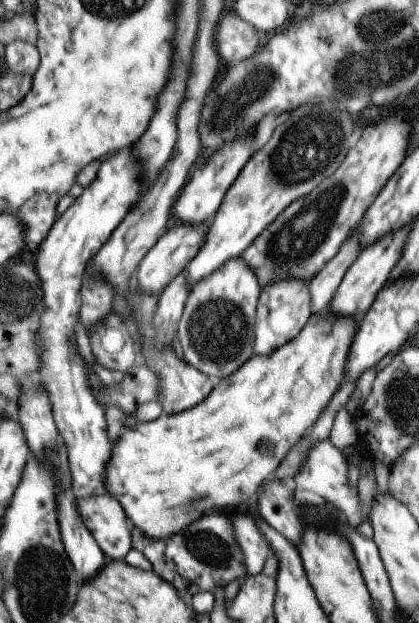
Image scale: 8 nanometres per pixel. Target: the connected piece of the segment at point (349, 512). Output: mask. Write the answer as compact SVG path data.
M328 437L319 440L308 448L304 460L298 467L297 474L293 474L293 479L297 490L302 490L302 492L306 490L306 492L318 494L324 500L324 503L329 503L344 516L350 527L355 528L358 524L367 520L368 510L364 510L358 504L356 489L347 482L346 460Z

